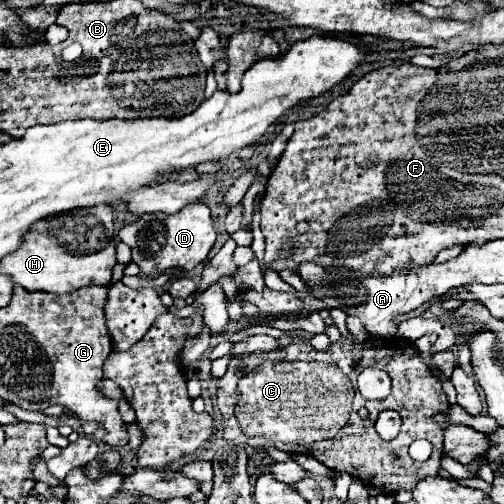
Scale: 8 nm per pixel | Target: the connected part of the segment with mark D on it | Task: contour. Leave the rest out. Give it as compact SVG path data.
M188 203L174 215L166 213L144 215L136 223L122 227L118 237L126 245L130 245L132 261L140 267L144 275L160 275L174 267L190 271L198 263L206 261L216 241L216 231L214 221L210 217L210 209L204 203Z

